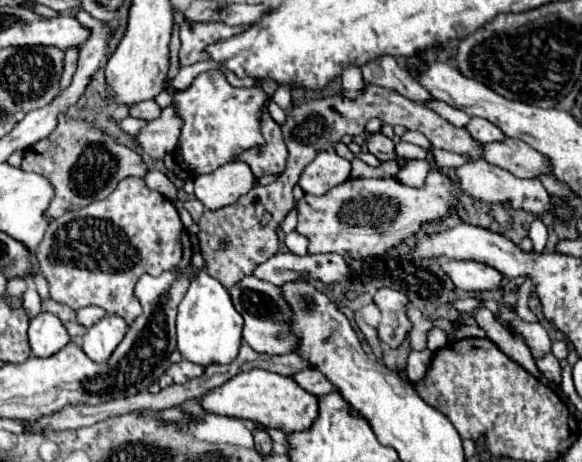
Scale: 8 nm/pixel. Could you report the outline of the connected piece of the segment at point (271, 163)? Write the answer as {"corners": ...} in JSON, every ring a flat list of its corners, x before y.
{"corners":[[262,106,260,130,262,130,262,136,264,136,266,144,240,154,236,160,244,160,244,162,252,164,256,178,260,178,264,174,280,174,284,170,288,154,286,154,286,146,282,142,280,126,272,120,266,106]]}

